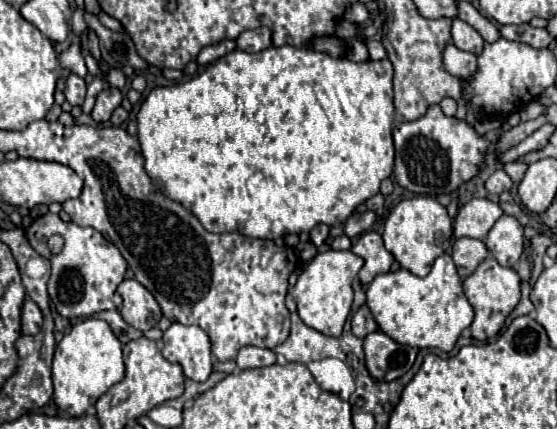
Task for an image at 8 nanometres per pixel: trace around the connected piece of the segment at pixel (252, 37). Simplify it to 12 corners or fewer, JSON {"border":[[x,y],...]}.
{"border":[[258,27],[236,39],[238,49],[258,53],[272,47],[272,29]]}

